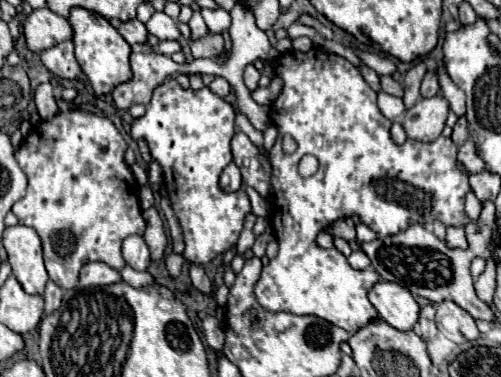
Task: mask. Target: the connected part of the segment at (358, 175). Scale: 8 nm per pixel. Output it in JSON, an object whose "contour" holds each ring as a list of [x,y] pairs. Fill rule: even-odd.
{"contour":[[[310,48],[308,52],[292,50],[292,52],[284,52],[284,54],[274,62],[274,74],[282,78],[282,92],[280,92],[278,98],[274,100],[274,116],[272,116],[272,118],[274,118],[274,124],[278,126],[278,140],[276,140],[276,146],[270,150],[270,164],[272,164],[272,208],[274,208],[274,210],[270,210],[270,226],[272,226],[272,230],[274,230],[274,236],[276,236],[278,244],[280,244],[280,250],[278,250],[278,256],[276,256],[274,260],[270,260],[270,262],[262,268],[262,276],[260,276],[258,284],[256,284],[254,294],[256,294],[258,302],[260,302],[264,308],[272,310],[272,312],[312,314],[312,316],[318,316],[318,318],[322,318],[322,320],[326,320],[326,322],[330,322],[330,324],[334,324],[334,326],[338,326],[338,328],[342,328],[342,330],[346,330],[346,332],[356,332],[356,330],[360,330],[362,326],[366,326],[370,320],[374,320],[374,318],[378,316],[378,312],[374,310],[374,306],[372,306],[370,300],[368,300],[368,290],[380,280],[380,276],[378,276],[378,272],[372,270],[372,268],[368,268],[368,270],[354,270],[354,268],[350,268],[346,256],[344,256],[342,252],[338,252],[336,248],[330,248],[330,250],[318,248],[318,244],[316,244],[318,232],[324,230],[324,228],[328,228],[334,220],[344,218],[344,216],[352,216],[352,214],[358,214],[360,220],[362,220],[368,228],[372,228],[376,234],[380,234],[380,236],[398,234],[398,232],[406,230],[406,228],[412,226],[412,224],[430,224],[430,222],[434,222],[434,220],[440,220],[444,226],[462,226],[462,228],[464,228],[466,224],[472,222],[472,220],[466,216],[466,212],[464,212],[464,198],[466,198],[466,192],[468,192],[468,176],[456,168],[458,146],[452,144],[452,140],[446,138],[446,136],[440,136],[440,138],[434,140],[432,144],[424,144],[424,142],[410,140],[410,138],[408,138],[404,144],[396,144],[396,142],[392,140],[392,136],[390,136],[390,120],[380,112],[380,108],[378,108],[378,104],[376,104],[376,100],[378,100],[378,98],[376,98],[376,92],[366,84],[366,80],[364,80],[362,74],[356,70],[356,66],[350,64],[346,58],[336,56],[336,54],[330,54],[330,52],[322,50],[322,48]],[[284,134],[294,136],[296,142],[298,142],[298,150],[296,150],[292,156],[288,156],[288,154],[282,152],[282,136],[284,136]],[[304,154],[312,154],[312,156],[316,156],[318,162],[320,162],[318,172],[316,172],[314,176],[310,176],[310,178],[302,178],[302,176],[298,174],[298,162],[300,162],[300,158],[302,158]]]}

